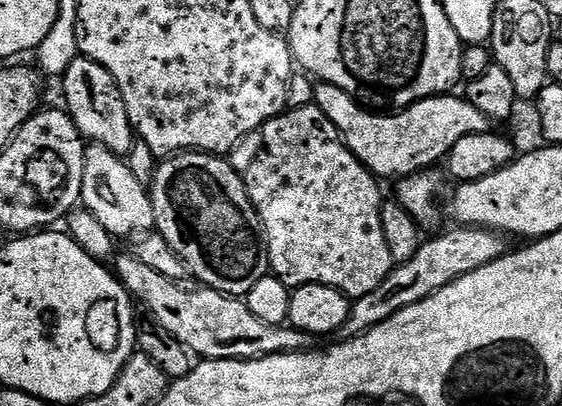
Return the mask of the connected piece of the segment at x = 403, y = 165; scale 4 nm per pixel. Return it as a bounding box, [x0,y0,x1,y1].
[315,82,490,178]

